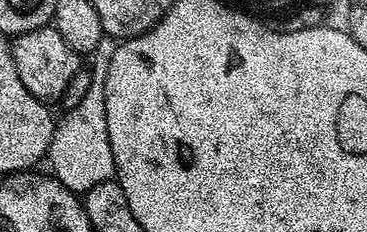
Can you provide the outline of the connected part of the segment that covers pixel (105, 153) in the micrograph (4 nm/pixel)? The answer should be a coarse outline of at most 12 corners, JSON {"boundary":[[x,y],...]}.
{"boundary":[[118,42],[92,55],[88,96],[57,119],[48,162],[85,192],[115,177],[104,80]]}

